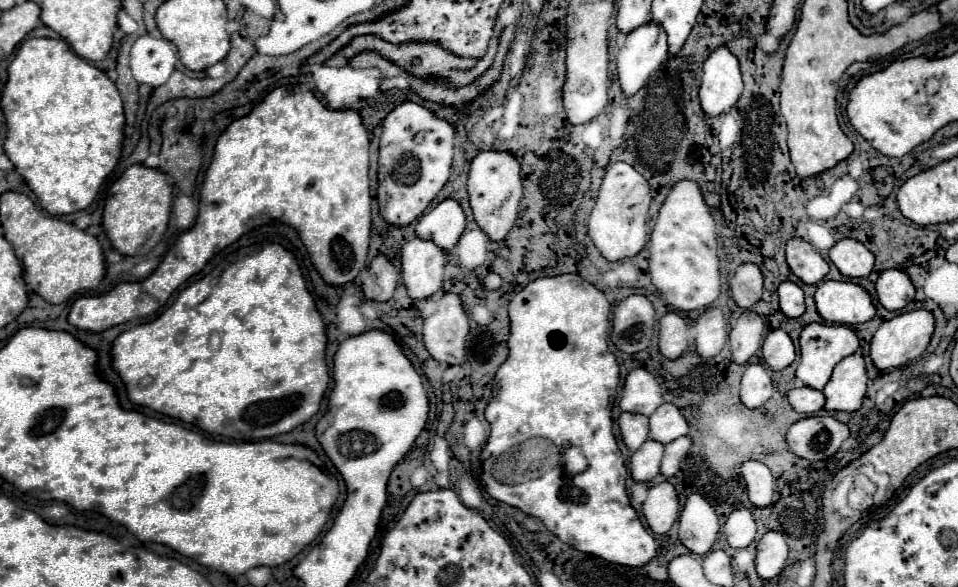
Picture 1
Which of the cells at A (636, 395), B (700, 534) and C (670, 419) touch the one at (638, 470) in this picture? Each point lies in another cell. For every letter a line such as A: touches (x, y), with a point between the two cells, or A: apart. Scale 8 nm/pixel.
A: apart
B: apart
C: touches (656, 441)

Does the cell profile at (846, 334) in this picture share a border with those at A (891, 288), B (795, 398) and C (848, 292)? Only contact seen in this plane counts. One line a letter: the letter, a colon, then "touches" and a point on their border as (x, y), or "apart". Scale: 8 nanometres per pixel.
A: apart
B: touches (812, 387)
C: touches (838, 323)

